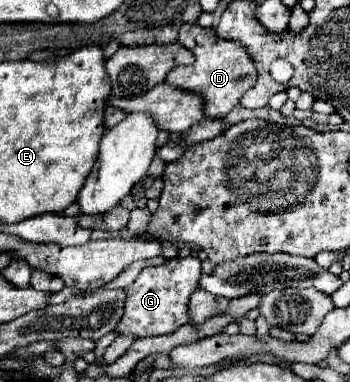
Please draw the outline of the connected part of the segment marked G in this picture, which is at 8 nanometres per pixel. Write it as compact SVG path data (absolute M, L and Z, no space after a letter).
M198 256L188 258L170 258L160 266L144 268L136 282L128 286L128 300L122 320L116 326L118 334L136 334L138 338L150 334L170 334L176 328L188 324L188 298L198 288L202 276Z

